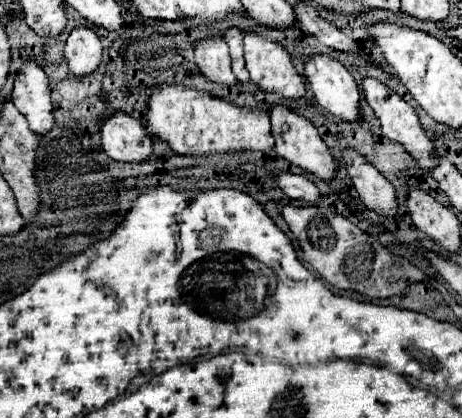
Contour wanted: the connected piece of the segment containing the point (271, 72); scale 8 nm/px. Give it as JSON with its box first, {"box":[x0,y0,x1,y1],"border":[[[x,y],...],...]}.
{"box":[243,30,305,98],"border":[[[245,30],[243,32],[243,48],[245,48],[245,64],[251,74],[251,80],[259,84],[261,90],[273,90],[285,98],[301,98],[305,94],[305,82],[303,76],[297,72],[297,68],[291,62],[289,52],[283,44],[273,42],[259,32]]]}

